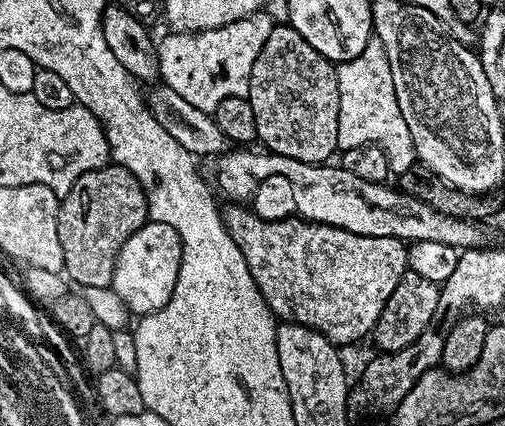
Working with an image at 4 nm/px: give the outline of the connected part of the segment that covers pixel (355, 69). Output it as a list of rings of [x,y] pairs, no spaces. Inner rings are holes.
[[[375,39],[366,43],[362,55],[349,61],[341,61],[336,65],[338,77],[338,145],[341,150],[363,149],[375,147],[381,149],[388,160],[389,170],[399,175],[406,167],[417,164],[416,148],[410,139],[410,127],[406,127],[406,119],[402,119],[402,111],[398,111],[398,95],[394,95],[394,75],[390,75],[390,59]]]

